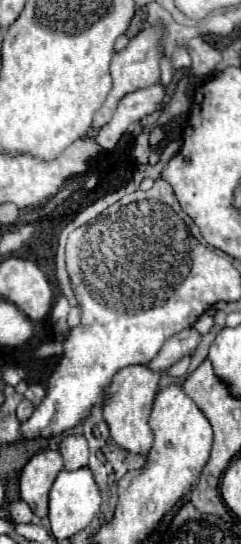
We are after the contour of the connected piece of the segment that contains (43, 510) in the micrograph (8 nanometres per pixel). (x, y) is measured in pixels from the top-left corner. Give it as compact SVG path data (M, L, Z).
M41 451L21 471L19 489L21 501L25 501L37 517L47 515L47 497L57 473L63 469L63 457L59 451Z

